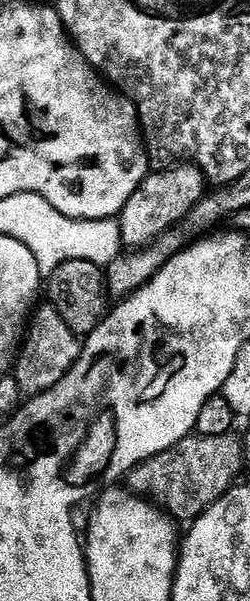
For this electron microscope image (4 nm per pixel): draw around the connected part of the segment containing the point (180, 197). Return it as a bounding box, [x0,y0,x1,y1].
[118,166,209,250]

